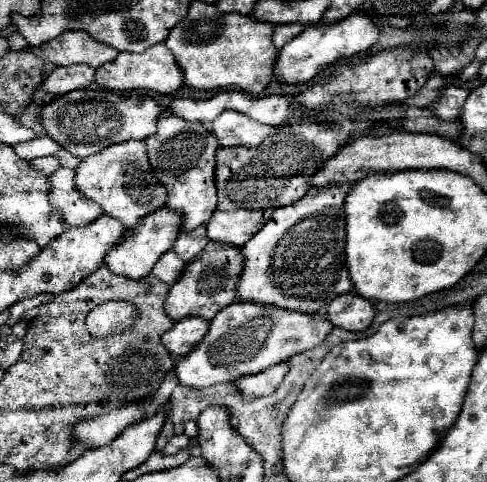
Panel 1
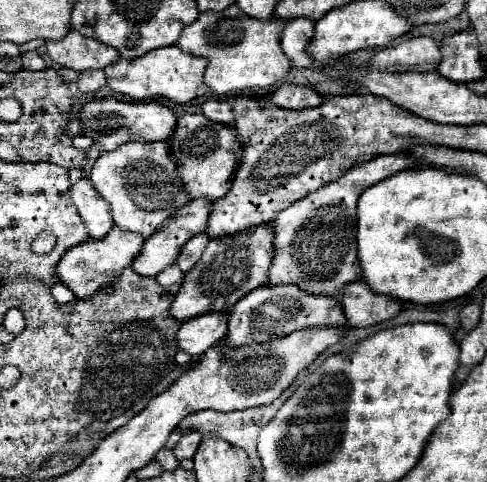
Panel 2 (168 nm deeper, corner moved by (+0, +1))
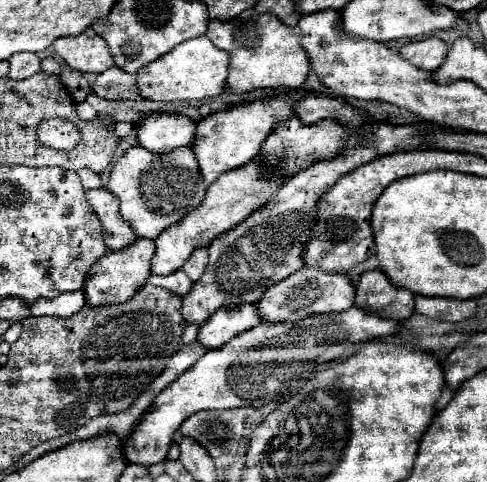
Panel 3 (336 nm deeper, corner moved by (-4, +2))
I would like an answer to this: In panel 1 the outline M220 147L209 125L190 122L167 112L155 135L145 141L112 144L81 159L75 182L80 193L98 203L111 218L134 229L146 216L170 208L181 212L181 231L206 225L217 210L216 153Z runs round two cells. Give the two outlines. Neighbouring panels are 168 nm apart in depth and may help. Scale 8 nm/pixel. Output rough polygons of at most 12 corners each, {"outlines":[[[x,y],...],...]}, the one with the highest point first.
{"outlines":[[[167,112],[145,144],[181,231],[217,210],[211,127]],[[145,141],[81,159],[75,182],[134,229],[166,207]]]}

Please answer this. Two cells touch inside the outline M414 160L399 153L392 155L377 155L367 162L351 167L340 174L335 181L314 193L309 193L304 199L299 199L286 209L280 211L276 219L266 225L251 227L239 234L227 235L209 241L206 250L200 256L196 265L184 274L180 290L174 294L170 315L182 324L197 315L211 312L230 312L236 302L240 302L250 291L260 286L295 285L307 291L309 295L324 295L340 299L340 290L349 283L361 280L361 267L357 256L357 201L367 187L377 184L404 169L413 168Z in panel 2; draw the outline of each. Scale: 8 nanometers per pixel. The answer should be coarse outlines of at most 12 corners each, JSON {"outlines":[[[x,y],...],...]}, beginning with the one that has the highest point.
{"outlines":[[[377,155],[280,211],[267,284],[361,280],[357,201],[414,160]],[[272,222],[209,241],[170,315],[230,312],[267,284]]]}

